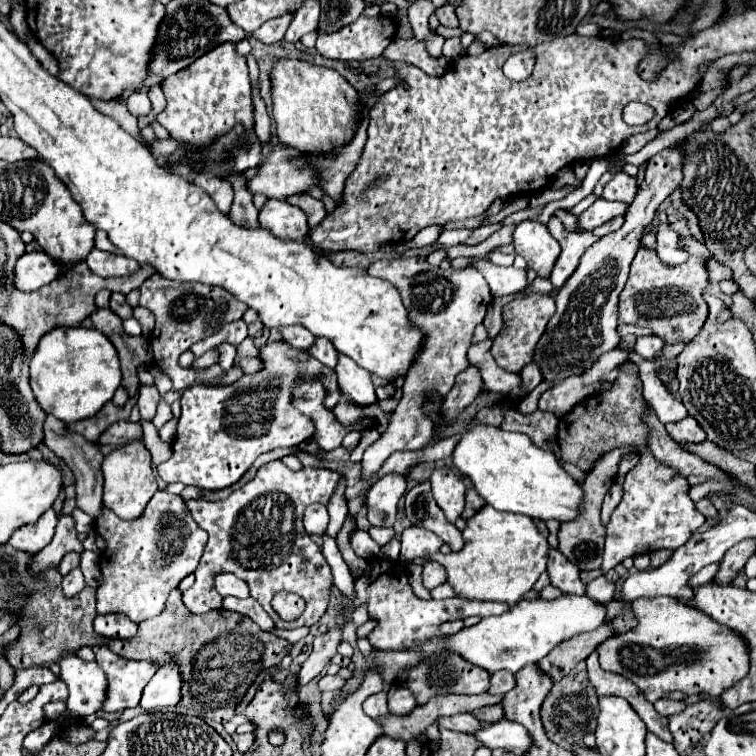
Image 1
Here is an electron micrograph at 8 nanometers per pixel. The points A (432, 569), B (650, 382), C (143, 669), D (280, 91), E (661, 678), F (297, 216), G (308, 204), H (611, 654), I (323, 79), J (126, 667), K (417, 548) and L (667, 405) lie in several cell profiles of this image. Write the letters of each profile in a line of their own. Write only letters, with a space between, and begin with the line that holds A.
A
B L
C J
D I
E H
F
G
K

